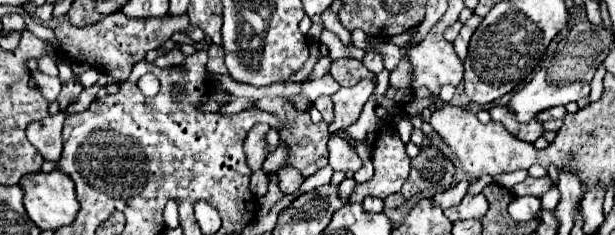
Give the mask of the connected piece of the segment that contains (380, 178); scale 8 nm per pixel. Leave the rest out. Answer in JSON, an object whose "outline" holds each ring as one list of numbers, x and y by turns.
{"outline":[[392,124,378,130,378,138,372,150,372,162,376,172,368,182,356,186,354,202,362,202,366,196,378,196,384,200,390,194,400,192,404,180,410,174,410,158]]}

